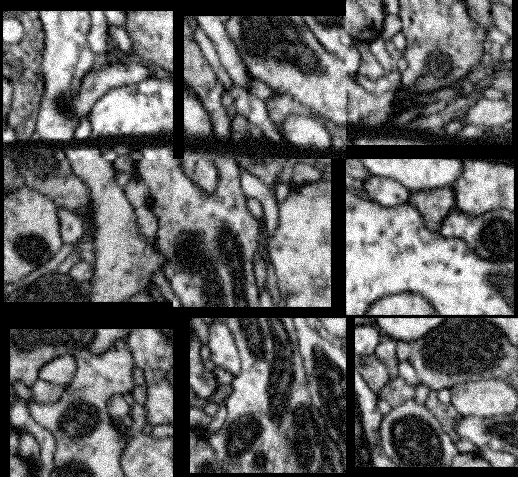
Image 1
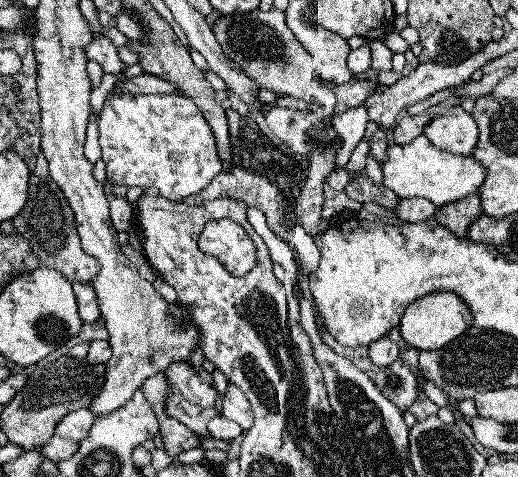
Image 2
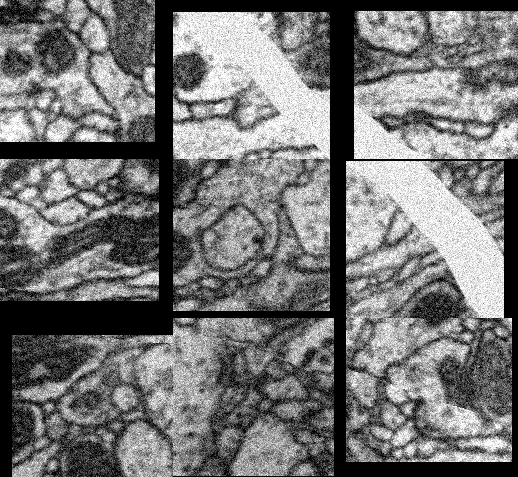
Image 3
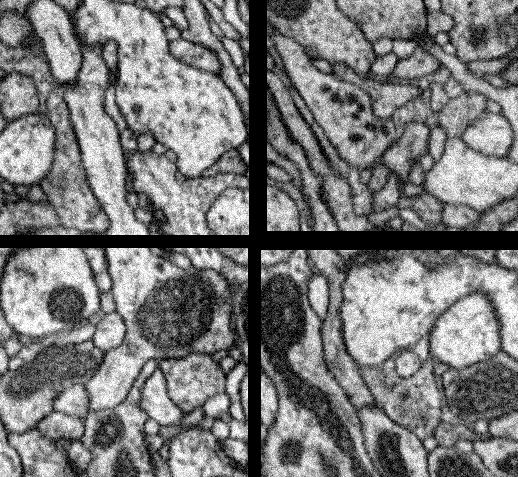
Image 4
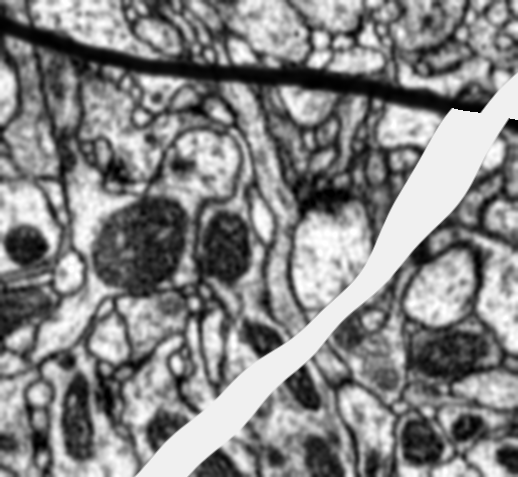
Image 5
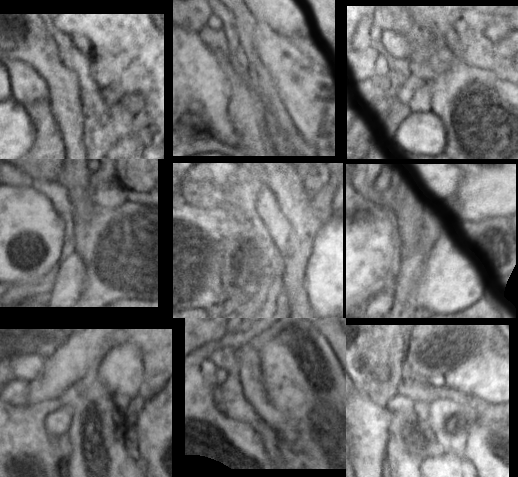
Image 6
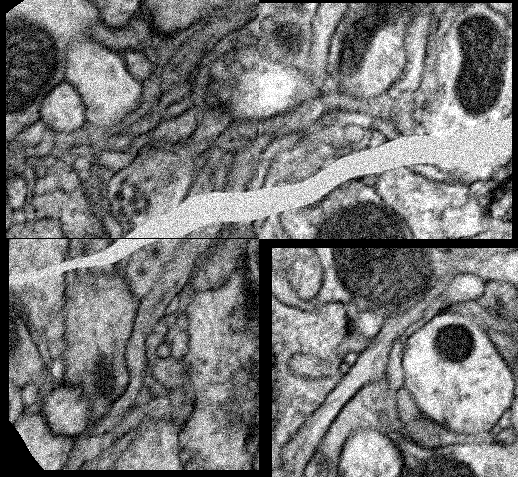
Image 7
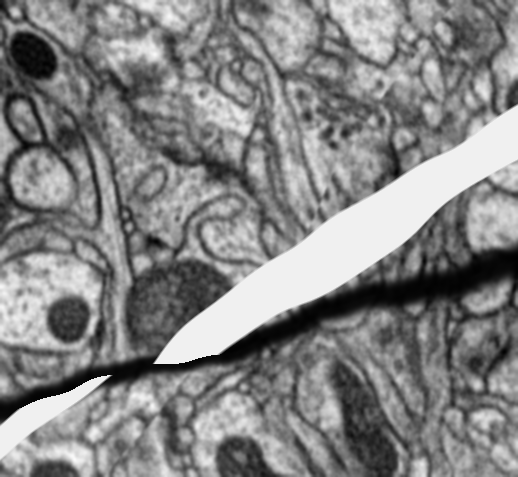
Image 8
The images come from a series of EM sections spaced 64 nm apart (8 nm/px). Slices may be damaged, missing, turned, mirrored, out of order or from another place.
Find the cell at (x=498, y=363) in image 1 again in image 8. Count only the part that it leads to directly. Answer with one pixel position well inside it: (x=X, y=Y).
(x=478, y=342)

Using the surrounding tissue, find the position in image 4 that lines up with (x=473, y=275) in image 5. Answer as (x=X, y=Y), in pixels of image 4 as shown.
(x=499, y=313)

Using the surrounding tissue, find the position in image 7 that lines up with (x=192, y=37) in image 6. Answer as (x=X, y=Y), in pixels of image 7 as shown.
(x=191, y=357)

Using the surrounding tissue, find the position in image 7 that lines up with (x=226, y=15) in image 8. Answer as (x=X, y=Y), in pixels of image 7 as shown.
(x=130, y=396)

